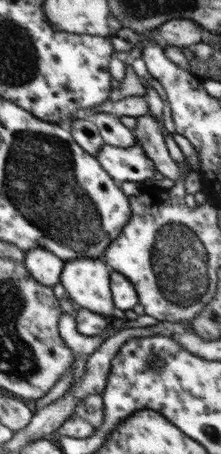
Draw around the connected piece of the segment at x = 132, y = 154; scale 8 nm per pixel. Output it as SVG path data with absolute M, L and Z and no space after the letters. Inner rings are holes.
M137 139L130 147L103 145L96 157L102 169L119 184L123 182L150 184L154 180L154 172L157 171Z

